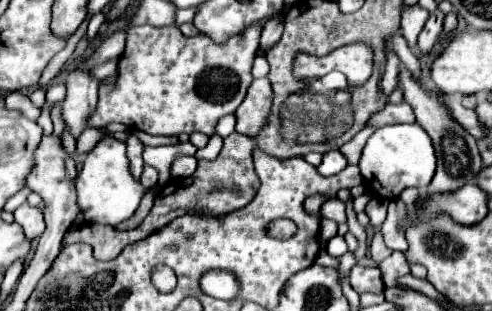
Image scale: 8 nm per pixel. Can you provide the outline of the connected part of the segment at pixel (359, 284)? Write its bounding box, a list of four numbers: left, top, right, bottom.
[350,267,384,293]

